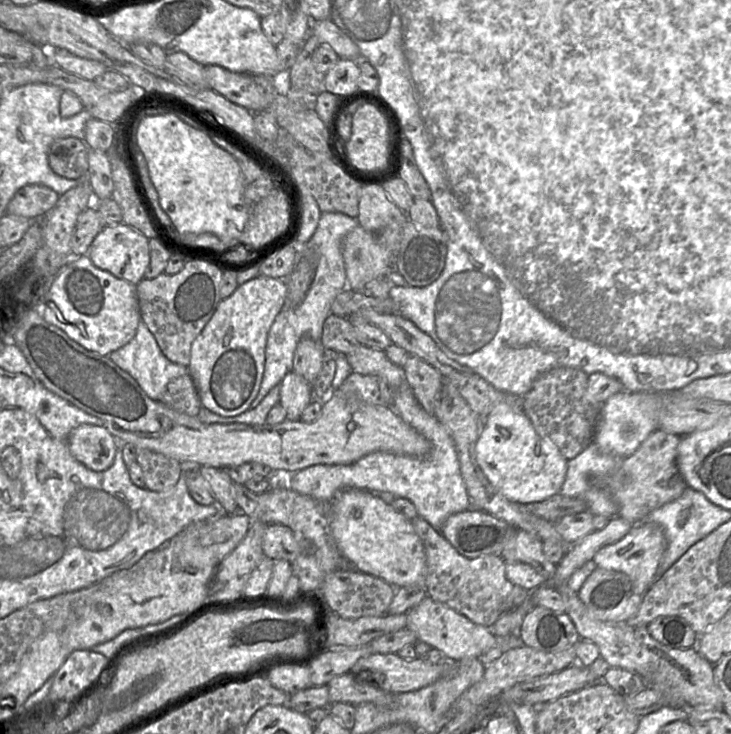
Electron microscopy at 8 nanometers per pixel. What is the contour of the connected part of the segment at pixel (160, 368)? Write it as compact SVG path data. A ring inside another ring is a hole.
M140 321L133 339L120 349L108 355L110 360L119 368L130 374L143 389L143 391L153 400L160 401L167 384L174 378L178 378L188 373L188 367L171 362L161 351L154 335L146 324Z

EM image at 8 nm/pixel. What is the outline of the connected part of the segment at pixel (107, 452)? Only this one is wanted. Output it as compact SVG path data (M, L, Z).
M82 424L68 435L72 456L92 471L105 471L114 462L115 438L102 426Z

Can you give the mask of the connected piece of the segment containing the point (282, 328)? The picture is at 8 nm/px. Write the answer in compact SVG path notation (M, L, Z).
M321 212L318 227L312 238L304 245L298 246L295 266L304 257L315 257L315 277L303 302L295 309L282 310L277 315L267 336L265 348L264 374L256 398L250 404L250 409L244 413L224 417L202 407L198 419L205 424L242 423L249 426L261 426L266 422L269 411L279 403L281 382L292 371L293 357L296 347L302 338L310 338L321 343L323 324L331 314L331 304L335 297L347 288L347 277L342 256L344 237L359 225L357 218L351 218L340 212Z

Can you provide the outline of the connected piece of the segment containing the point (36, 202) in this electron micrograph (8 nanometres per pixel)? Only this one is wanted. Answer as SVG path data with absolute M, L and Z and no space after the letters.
M31 184L18 190L7 205L6 214L37 219L53 208L59 195L51 188Z

